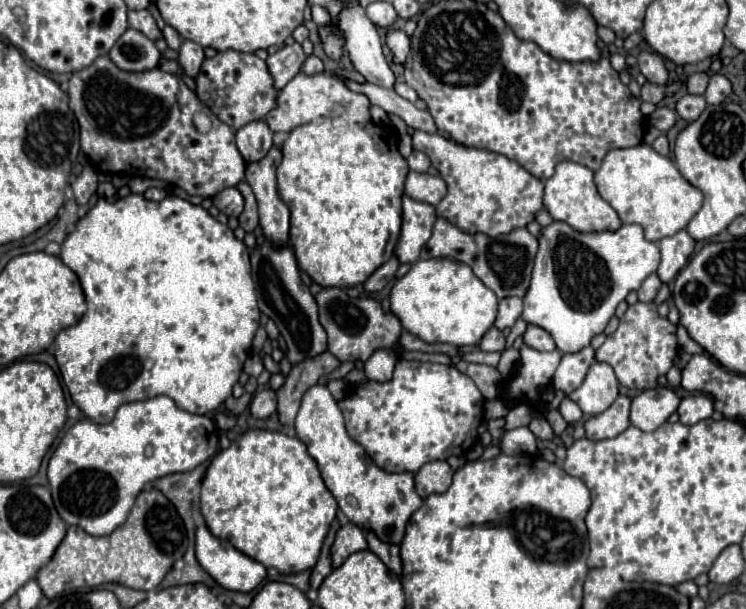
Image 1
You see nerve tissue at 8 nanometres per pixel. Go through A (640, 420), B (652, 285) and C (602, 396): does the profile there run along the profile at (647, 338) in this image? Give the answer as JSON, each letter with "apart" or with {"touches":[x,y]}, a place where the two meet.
{"A":{"touches":[647,389]},"B":{"touches":[645,302]},"C":{"touches":[612,369]}}

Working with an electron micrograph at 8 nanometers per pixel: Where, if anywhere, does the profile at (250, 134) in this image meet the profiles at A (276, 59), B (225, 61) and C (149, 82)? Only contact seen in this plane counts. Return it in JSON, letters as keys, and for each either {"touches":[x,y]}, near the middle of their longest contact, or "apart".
{"A":"apart","B":{"touches":[248,122]},"C":{"touches":[238,149]}}

